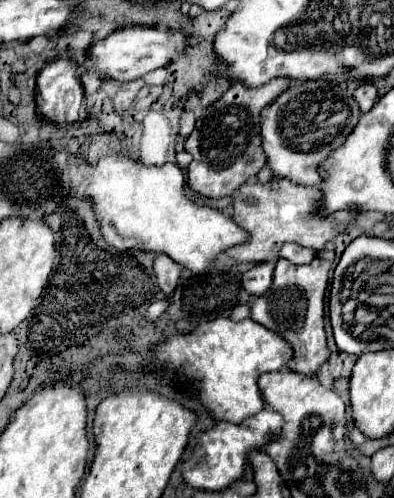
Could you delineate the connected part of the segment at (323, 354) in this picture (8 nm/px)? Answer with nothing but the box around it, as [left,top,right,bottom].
[250,258,332,376]

